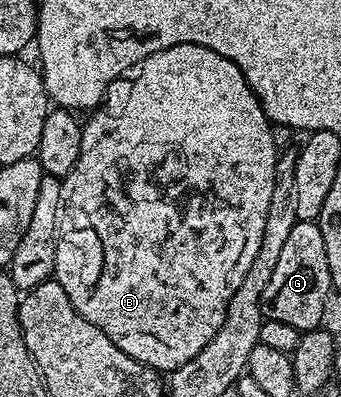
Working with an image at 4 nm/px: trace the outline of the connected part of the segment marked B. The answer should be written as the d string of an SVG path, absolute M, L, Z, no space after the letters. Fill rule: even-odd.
M179 44L178 46L170 46L166 50L158 50L154 54L150 54L146 59L141 60L131 74L125 74L119 80L115 80L113 84L109 84L102 103L89 115L93 116L89 118L88 124L86 120L83 125L82 150L78 154L78 162L74 162L74 170L70 170L70 174L60 180L60 209L58 210L58 222L56 223L55 280L60 283L62 290L66 290L66 298L70 298L74 310L78 310L78 314L82 314L82 318L86 318L86 322L94 322L94 326L98 326L98 330L102 330L102 334L106 334L106 338L110 338L110 342L114 342L114 346L118 346L118 350L130 354L130 358L142 362L146 367L157 369L164 374L171 373L172 369L190 362L190 358L194 358L194 354L198 354L198 350L202 350L202 346L206 346L206 342L210 342L210 338L214 338L214 334L218 334L218 330L226 318L226 310L230 306L230 298L234 298L234 290L238 290L238 286L242 286L242 278L246 278L246 270L250 270L250 262L254 262L254 254L258 254L258 245L262 242L262 230L266 230L266 210L270 210L270 198L274 198L278 149L271 137L271 125L262 124L262 118L260 118L262 114L258 114L258 110L262 110L262 106L254 106L254 104L260 104L260 102L252 102L252 99L256 96L253 92L246 92L246 90L252 90L252 88L246 82L242 70L238 70L238 66L234 66L234 62L230 62L230 58L222 58L222 54L214 54L214 50L210 50L206 46ZM230 94L232 94L232 98L234 96L242 98L242 108L226 110L226 106L228 106L226 100L230 98ZM232 134L242 134L244 140L260 136L262 142L256 148L250 146L250 144L242 146L242 152L238 152L238 146L230 146L230 140L238 138L238 136L232 136Z

